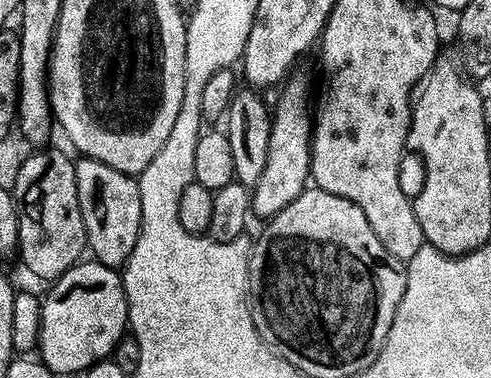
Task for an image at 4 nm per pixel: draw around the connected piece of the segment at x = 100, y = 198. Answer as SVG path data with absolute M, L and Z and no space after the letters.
M88 158L78 159L74 163L74 170L88 251L97 263L108 268L120 269L129 261L131 250L135 250L135 242L141 229L139 186L136 179L119 170L111 170L111 166L103 162Z

